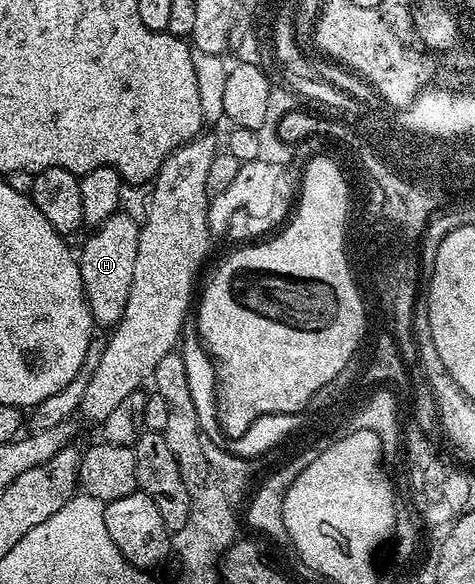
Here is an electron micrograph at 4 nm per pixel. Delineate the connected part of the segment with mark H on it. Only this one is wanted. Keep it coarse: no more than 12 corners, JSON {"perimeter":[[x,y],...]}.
{"perimeter":[[121,211],[77,260],[96,326],[114,327],[133,287],[140,222]]}

